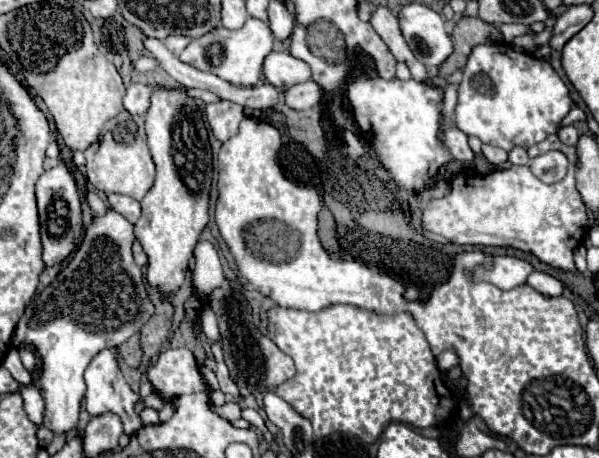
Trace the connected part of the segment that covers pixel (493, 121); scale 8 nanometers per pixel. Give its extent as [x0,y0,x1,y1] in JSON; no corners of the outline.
[456,44,570,150]

